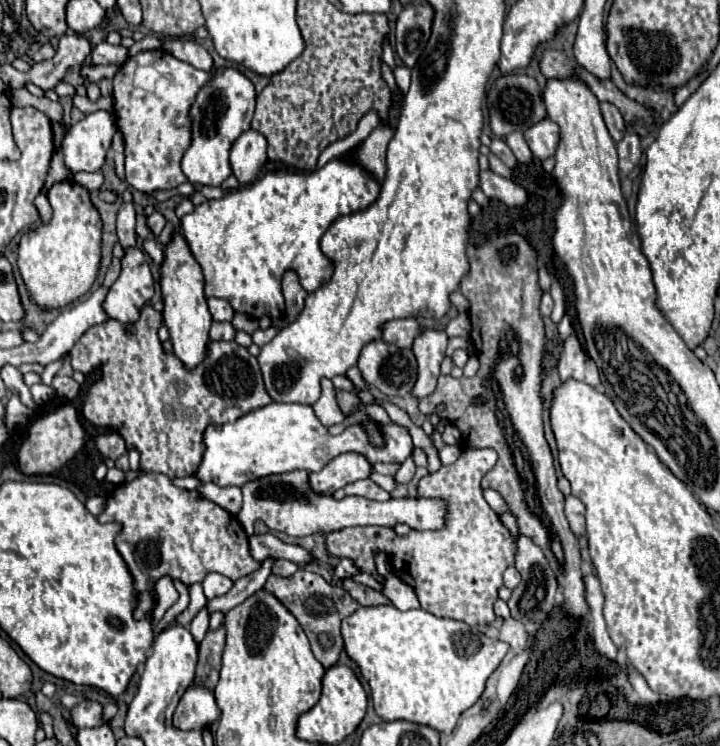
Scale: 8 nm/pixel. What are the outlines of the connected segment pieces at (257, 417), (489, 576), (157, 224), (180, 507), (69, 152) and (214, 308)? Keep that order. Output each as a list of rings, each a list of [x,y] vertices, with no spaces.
[[[272,402],[268,406],[256,408],[244,416],[240,416],[234,424],[212,424],[204,430],[202,444],[204,454],[202,462],[196,470],[196,478],[202,484],[214,482],[218,486],[244,486],[250,480],[284,474],[292,470],[322,470],[332,458],[354,452],[362,454],[368,460],[378,462],[404,462],[412,456],[412,440],[406,428],[398,424],[382,424],[382,434],[386,438],[386,446],[376,450],[368,444],[366,432],[360,426],[348,426],[342,434],[330,436],[326,428],[316,420],[312,406],[308,404],[278,404]]]
[[[468,446],[468,448],[462,448],[460,458],[454,464],[442,466],[436,474],[428,474],[420,480],[418,496],[430,496],[430,498],[436,496],[436,498],[446,500],[446,504],[448,504],[446,528],[442,528],[438,532],[414,532],[414,530],[410,530],[410,534],[404,536],[404,538],[398,538],[392,528],[382,528],[382,526],[344,528],[344,530],[338,530],[338,532],[330,532],[326,536],[328,552],[332,556],[338,556],[338,558],[352,558],[362,572],[374,574],[380,582],[384,582],[376,574],[376,564],[374,564],[374,550],[382,550],[382,552],[392,556],[394,572],[408,586],[414,588],[414,592],[418,594],[418,600],[420,600],[424,610],[432,612],[434,616],[462,620],[470,626],[486,626],[486,624],[494,622],[496,616],[494,616],[492,604],[498,598],[498,588],[502,586],[502,572],[508,566],[514,564],[514,538],[504,528],[498,514],[486,504],[486,500],[482,496],[482,486],[480,486],[482,476],[494,468],[496,458],[498,456],[492,448],[472,448],[472,446]]]
[[[154,212],[152,216],[148,216],[148,228],[152,230],[154,238],[158,238],[160,232],[162,232],[162,228],[164,228],[164,216],[158,214],[158,212]]]
[[[144,474],[132,482],[118,484],[110,492],[100,522],[116,522],[122,526],[116,536],[116,548],[124,558],[132,580],[138,604],[134,620],[146,618],[156,608],[156,582],[164,576],[180,580],[188,588],[202,582],[206,574],[218,572],[230,580],[238,580],[256,572],[262,562],[254,560],[248,550],[248,536],[230,512],[210,500],[198,500],[196,492],[176,488],[166,474]]]
[[[106,110],[92,112],[78,124],[70,126],[62,142],[66,170],[72,174],[100,170],[114,134],[114,116]]]
[[[210,298],[208,310],[212,314],[212,320],[216,320],[216,322],[230,322],[234,316],[234,310],[230,308],[230,304],[226,300],[220,300],[220,298]]]

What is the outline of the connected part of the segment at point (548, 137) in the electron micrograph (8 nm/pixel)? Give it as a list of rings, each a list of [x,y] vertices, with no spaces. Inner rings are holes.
[[[544,118],[544,120],[536,122],[534,126],[530,126],[524,132],[524,140],[526,140],[528,148],[532,150],[534,158],[538,158],[538,160],[546,160],[546,158],[554,156],[558,136],[560,136],[558,126],[550,118]]]

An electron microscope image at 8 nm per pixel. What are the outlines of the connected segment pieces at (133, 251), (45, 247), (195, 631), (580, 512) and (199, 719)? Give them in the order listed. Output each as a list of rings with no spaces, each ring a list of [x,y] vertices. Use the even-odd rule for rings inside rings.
[[[124,248],[122,272],[112,284],[102,308],[112,320],[134,322],[138,308],[154,294],[154,278],[140,248]]]
[[[74,180],[56,182],[48,190],[48,202],[54,216],[48,224],[42,224],[26,232],[18,246],[18,270],[30,294],[30,300],[40,310],[64,308],[84,296],[98,274],[100,268],[100,216],[86,188],[78,186]]]
[[[206,608],[196,614],[196,618],[192,620],[192,624],[190,624],[188,630],[190,630],[190,634],[194,636],[194,642],[196,642],[196,644],[200,644],[200,642],[204,640],[206,632],[208,632],[208,612],[206,612]]]
[[[576,496],[566,498],[566,518],[570,522],[570,528],[576,536],[586,532],[586,520],[584,520],[584,504]]]
[[[190,684],[174,712],[174,726],[182,730],[202,730],[218,718],[220,710],[214,702],[214,694],[210,692],[210,688]]]

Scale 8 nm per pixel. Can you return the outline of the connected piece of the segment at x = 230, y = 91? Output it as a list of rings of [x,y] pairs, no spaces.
[[[218,68],[210,80],[200,88],[190,108],[190,132],[192,142],[182,158],[182,170],[192,184],[220,186],[230,174],[230,146],[234,140],[250,128],[256,106],[254,84],[236,68]]]

